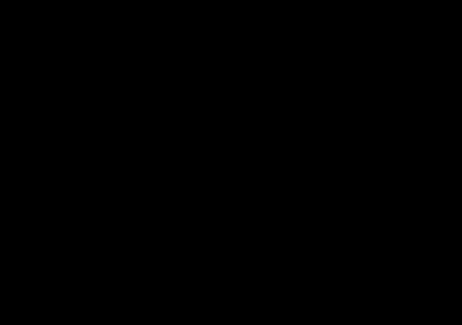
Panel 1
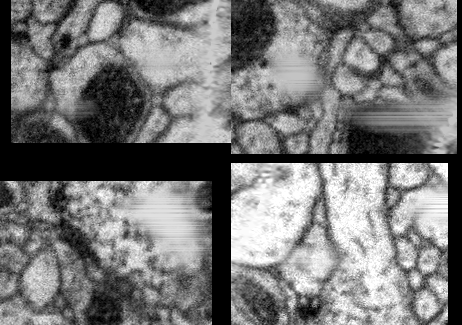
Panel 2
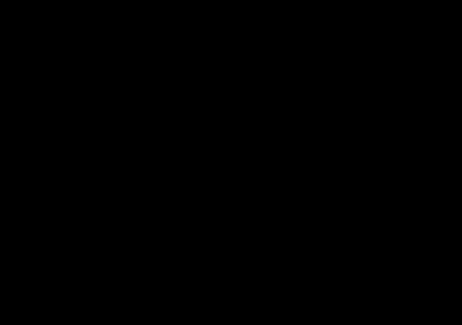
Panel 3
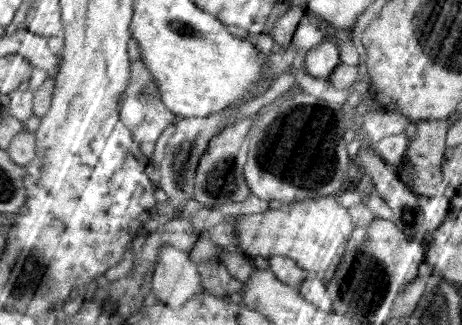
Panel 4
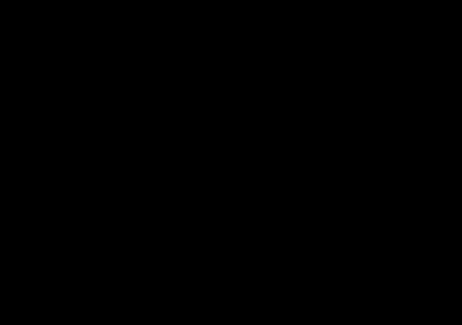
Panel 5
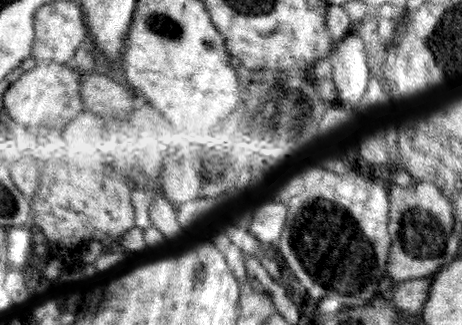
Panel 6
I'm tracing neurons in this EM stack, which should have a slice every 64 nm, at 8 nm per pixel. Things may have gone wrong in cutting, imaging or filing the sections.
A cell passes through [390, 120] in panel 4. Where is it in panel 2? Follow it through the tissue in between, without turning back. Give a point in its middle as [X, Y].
[286, 124]

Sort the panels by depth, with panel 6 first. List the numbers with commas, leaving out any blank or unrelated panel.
6, 2, 4

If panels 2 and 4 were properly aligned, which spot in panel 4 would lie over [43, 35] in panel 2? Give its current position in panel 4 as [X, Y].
[427, 208]

